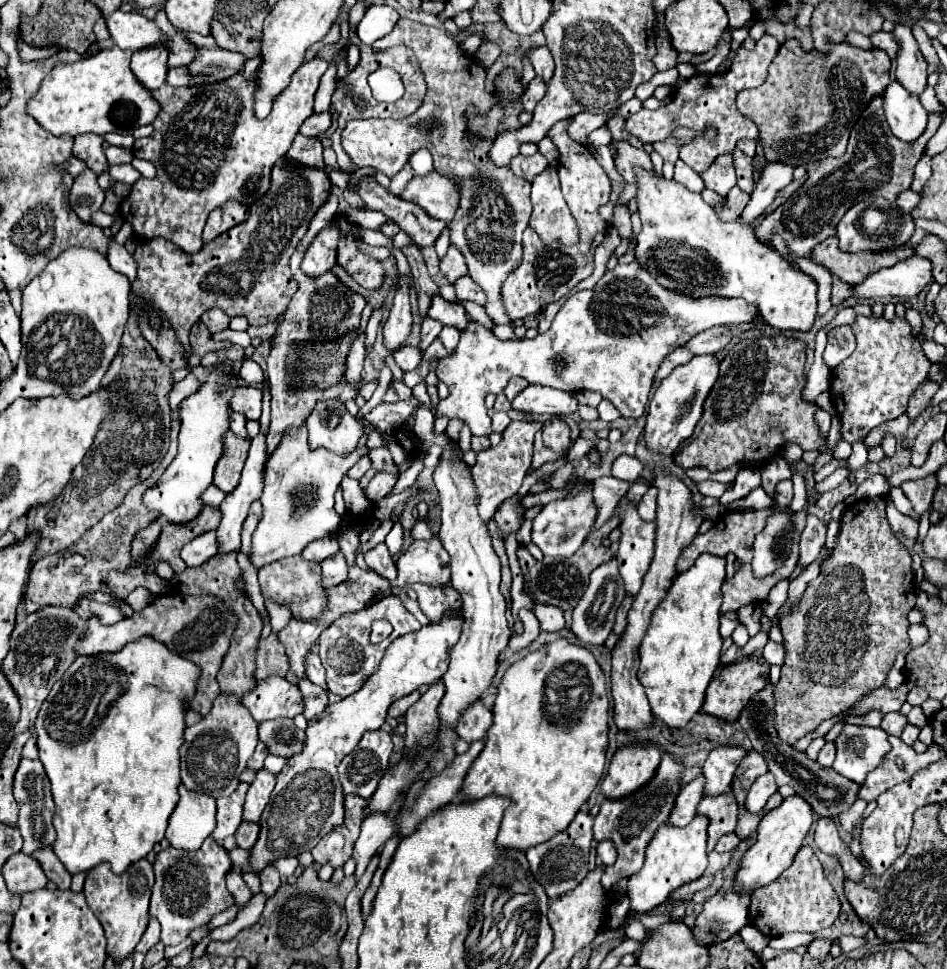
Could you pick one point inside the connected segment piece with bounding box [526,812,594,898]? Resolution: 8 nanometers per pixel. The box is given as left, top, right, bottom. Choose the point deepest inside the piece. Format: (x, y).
(560, 864)

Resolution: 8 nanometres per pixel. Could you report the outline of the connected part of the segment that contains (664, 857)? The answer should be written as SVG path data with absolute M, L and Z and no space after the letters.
M698 816L684 828L660 826L660 830L656 832L656 838L652 838L646 850L646 860L642 870L628 880L626 894L630 898L632 912L638 912L638 914L650 912L652 908L660 906L676 888L690 884L704 874L708 866L708 854L704 850L706 826L708 822L704 822L704 818L698 818Z

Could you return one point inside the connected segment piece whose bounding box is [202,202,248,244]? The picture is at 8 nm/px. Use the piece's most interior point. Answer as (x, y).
(231, 214)

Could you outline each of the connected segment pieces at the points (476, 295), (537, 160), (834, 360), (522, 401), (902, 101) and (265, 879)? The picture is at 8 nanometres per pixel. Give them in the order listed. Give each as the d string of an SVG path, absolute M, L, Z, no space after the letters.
M468 276L460 278L460 282L454 284L454 290L456 290L456 298L458 302L474 302L474 304L480 304L484 306L486 304L486 296L484 296L484 290L480 290L480 286L476 286Z
M536 152L536 154L532 154L532 156L522 156L522 154L518 154L518 156L514 156L512 162L510 162L512 172L520 174L520 178L528 178L530 182L532 182L532 178L534 178L536 174L540 174L546 166L548 166L548 162L546 162L546 158L544 158L540 152Z
M836 326L828 332L828 344L824 350L824 362L828 368L836 368L854 352L854 330L852 326Z
M528 386L514 398L512 410L564 418L578 412L578 400L572 392L562 392L546 386Z
M896 80L884 92L884 112L892 134L902 142L914 142L926 130L928 112Z
M266 866L266 870L260 872L260 880L262 880L262 892L266 896L272 896L280 886L280 874L276 872L274 866Z

